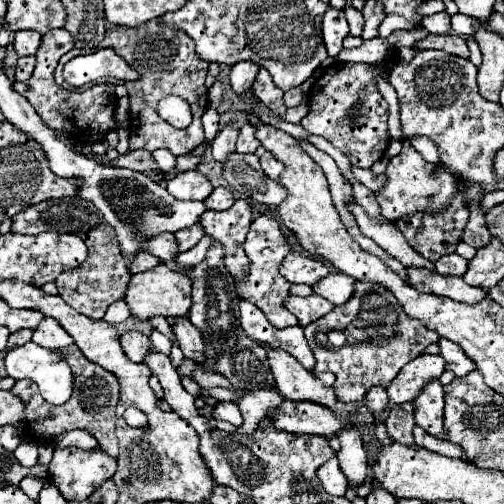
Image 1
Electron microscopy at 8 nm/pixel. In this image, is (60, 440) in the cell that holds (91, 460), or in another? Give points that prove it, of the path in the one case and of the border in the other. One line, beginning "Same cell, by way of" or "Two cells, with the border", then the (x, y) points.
Two cells, with the border (55, 446), (60, 448), (75, 446), (79, 449), (84, 450), (93, 450), (94, 448), (96, 448)

